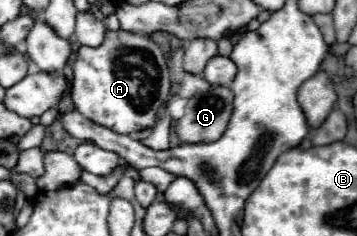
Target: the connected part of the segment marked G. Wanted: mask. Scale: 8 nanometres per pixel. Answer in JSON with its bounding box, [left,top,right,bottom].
[175,86,233,144]

